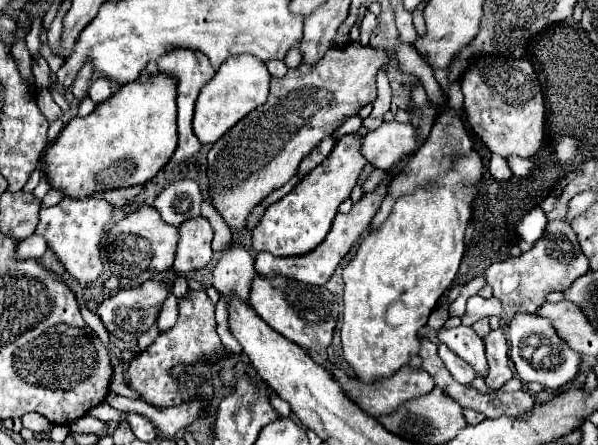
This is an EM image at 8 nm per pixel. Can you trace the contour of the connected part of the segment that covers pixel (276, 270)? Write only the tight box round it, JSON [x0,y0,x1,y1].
[255,182,387,284]

